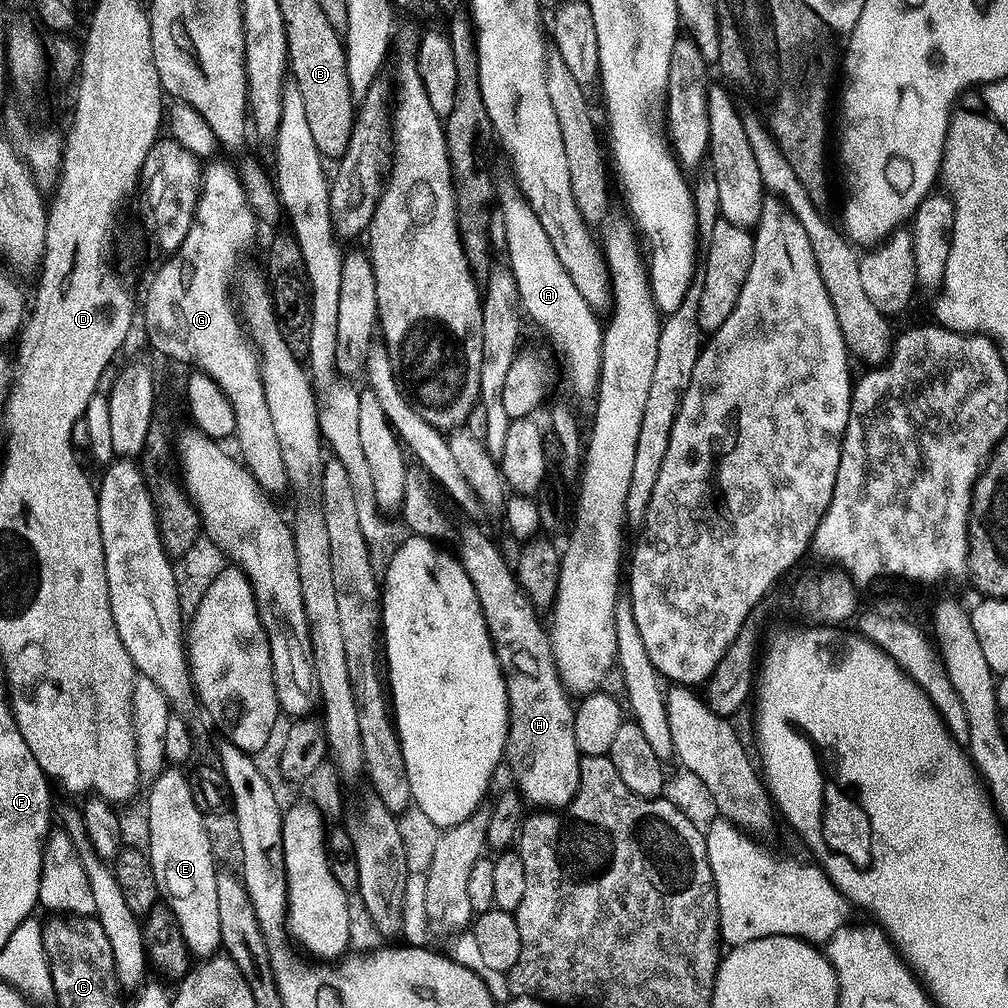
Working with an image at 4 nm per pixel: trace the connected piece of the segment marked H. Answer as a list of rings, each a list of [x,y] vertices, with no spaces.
[[[464,528],[460,532],[460,565],[466,570],[480,603],[480,612],[488,627],[492,649],[504,676],[508,695],[508,737],[504,743],[506,764],[512,767],[515,787],[529,805],[537,804],[540,810],[563,810],[567,808],[580,781],[581,752],[574,740],[575,707],[570,702],[570,693],[560,681],[556,663],[552,657],[552,641],[549,633],[536,621],[537,609],[533,608],[527,596],[520,589],[511,563],[504,561],[495,544],[480,528]]]

